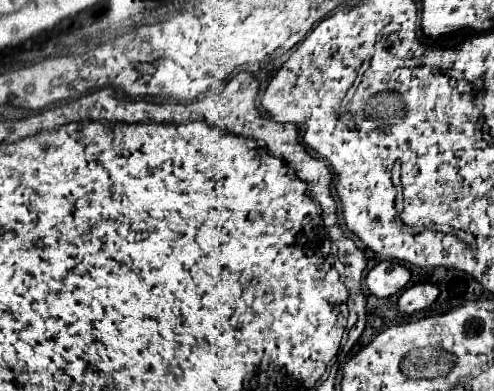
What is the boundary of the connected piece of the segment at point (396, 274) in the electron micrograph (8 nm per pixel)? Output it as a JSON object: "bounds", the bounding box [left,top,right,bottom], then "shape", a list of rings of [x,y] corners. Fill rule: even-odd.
{"bounds":[366,262,410,298],"shape":[[[378,262],[366,276],[370,292],[378,298],[398,294],[410,280],[410,270],[398,262]]]}

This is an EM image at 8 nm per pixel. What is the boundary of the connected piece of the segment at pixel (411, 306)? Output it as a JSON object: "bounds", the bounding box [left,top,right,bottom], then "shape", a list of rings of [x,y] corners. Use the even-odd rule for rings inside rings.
{"bounds":[398,282,440,312],"shape":[[[420,282],[410,286],[398,300],[400,312],[416,312],[422,308],[428,308],[430,304],[436,302],[440,296],[440,288],[434,282]]]}

